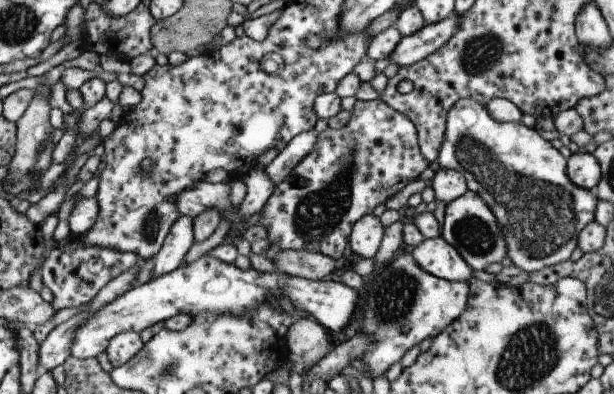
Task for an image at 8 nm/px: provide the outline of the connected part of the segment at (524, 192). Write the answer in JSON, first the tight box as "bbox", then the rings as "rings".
{"bbox":[435,98,598,273],"rings":[[[469,98],[455,100],[455,104],[447,110],[445,114],[445,130],[443,130],[443,140],[441,140],[441,146],[437,150],[437,157],[435,158],[439,168],[443,170],[453,170],[463,176],[465,180],[466,188],[477,194],[486,206],[493,212],[495,221],[499,228],[501,228],[501,234],[503,234],[503,240],[505,240],[505,246],[507,246],[507,254],[509,260],[516,268],[523,270],[524,272],[531,273],[542,270],[545,267],[553,267],[567,261],[571,253],[576,248],[577,234],[589,224],[594,221],[594,211],[597,205],[598,199],[594,194],[594,190],[586,190],[578,188],[573,185],[566,176],[566,161],[558,150],[555,150],[553,146],[547,140],[543,140],[535,128],[527,128],[522,123],[518,122],[497,122],[493,121],[493,118],[487,114],[485,106],[483,104],[477,104],[475,100]]]}

